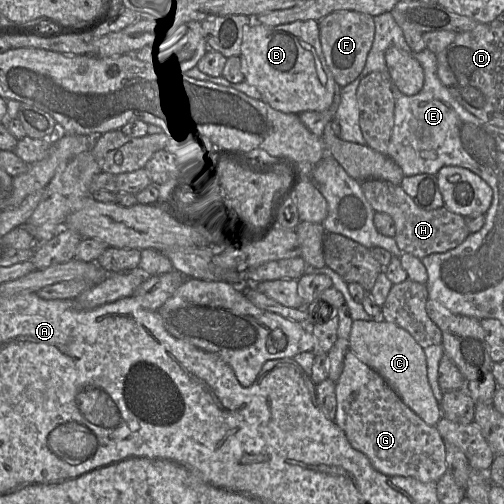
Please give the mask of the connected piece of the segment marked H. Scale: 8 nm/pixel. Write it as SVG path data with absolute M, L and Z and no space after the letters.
M376 179L361 182L364 196L375 212L390 215L396 226L395 241L403 253L419 259L444 253L460 245L470 234L463 216L448 210L445 206L435 210L424 210L402 189L400 185Z

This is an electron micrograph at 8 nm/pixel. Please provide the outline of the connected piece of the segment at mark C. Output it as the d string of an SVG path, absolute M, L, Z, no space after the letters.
M353 320L349 349L361 362L376 371L419 418L436 427L442 418L442 410L428 381L424 349L406 330L387 321Z

